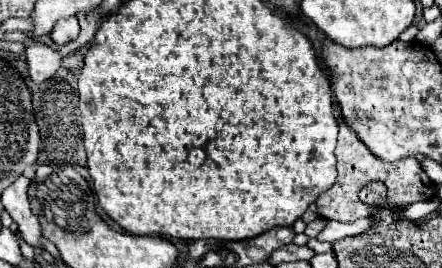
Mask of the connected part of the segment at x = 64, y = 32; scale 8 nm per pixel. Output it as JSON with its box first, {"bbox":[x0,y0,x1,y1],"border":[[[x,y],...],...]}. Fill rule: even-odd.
{"bbox":[50,17,80,45],"border":[[[68,17],[68,19],[62,19],[54,25],[50,37],[56,45],[64,45],[68,41],[74,41],[80,33],[80,27],[78,27],[78,19],[76,17]]]}

